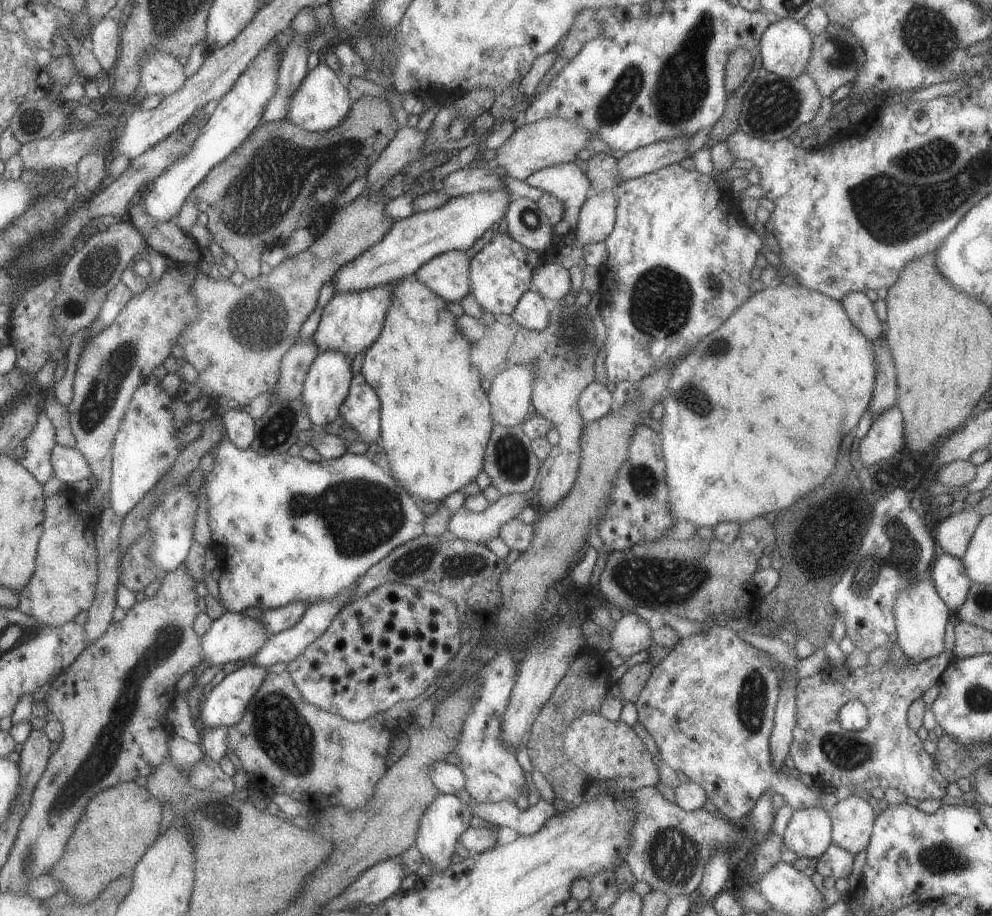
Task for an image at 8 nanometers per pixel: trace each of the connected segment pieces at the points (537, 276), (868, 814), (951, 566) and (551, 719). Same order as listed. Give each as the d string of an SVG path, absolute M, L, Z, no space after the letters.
M541 262L532 270L533 290L545 300L559 301L570 291L569 272L561 265Z
M848 796L827 810L831 821L831 840L835 846L856 855L866 850L869 842L876 811L856 797Z
M944 553L933 560L929 578L945 606L954 614L966 600L970 585L962 562L950 554Z
M583 648L572 661L569 661L568 671L559 680L533 721L525 744L530 764L532 768L541 772L541 776L552 788L554 795L561 798L563 802L581 798L587 784L591 782L582 770L567 761L568 758L563 750L563 734L566 728L580 716L600 712L601 703L607 698L607 691L612 685L609 680L611 670L605 663L603 655L597 650Z

